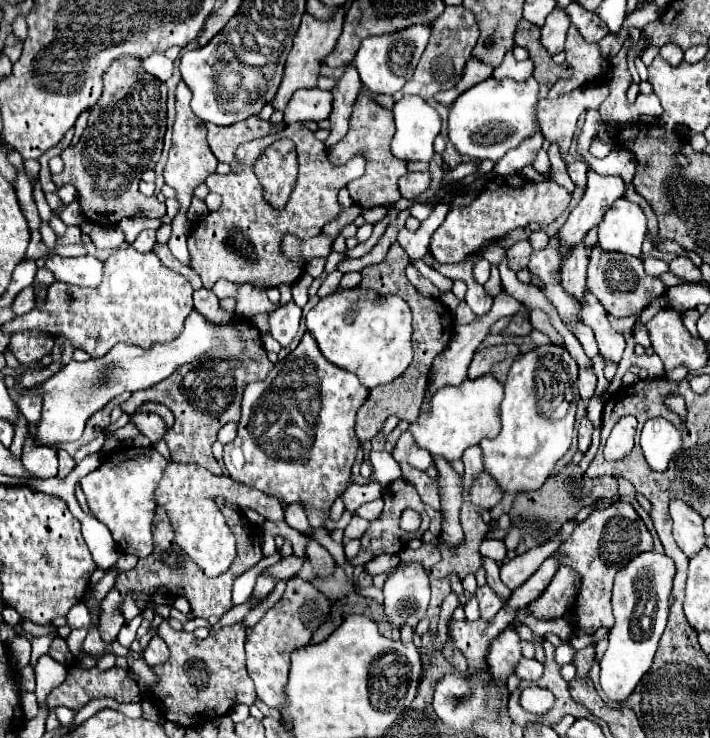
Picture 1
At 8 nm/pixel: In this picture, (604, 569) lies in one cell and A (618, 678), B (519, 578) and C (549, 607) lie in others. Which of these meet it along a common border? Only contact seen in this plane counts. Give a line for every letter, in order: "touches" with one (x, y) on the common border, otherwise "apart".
A: touches (613, 584)
B: touches (567, 538)
C: touches (580, 581)

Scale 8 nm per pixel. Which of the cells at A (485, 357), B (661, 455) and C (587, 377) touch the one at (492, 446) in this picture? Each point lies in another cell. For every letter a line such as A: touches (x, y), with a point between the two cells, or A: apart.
A: touches (509, 368)
B: apart
C: touches (576, 384)

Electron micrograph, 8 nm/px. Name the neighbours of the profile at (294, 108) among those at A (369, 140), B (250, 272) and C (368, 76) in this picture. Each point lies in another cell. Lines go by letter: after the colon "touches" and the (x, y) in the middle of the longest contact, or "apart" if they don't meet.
A: apart
B: touches (293, 122)
C: apart

